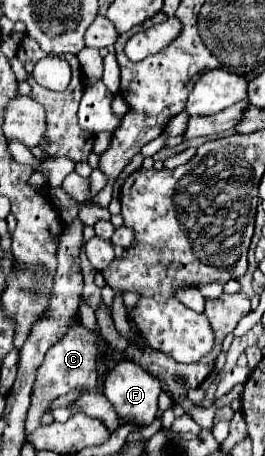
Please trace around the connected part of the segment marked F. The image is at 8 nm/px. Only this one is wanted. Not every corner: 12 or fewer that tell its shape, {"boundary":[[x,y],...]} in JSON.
{"boundary":[[131,360],[105,380],[117,414],[155,420],[159,380]]}

